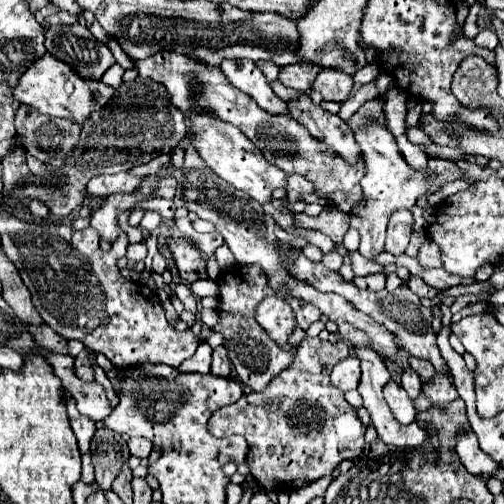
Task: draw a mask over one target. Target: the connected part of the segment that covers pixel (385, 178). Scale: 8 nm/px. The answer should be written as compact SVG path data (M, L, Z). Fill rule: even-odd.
M371 123L365 127L365 131L355 133L357 143L361 145L361 153L367 165L367 173L361 179L365 205L355 205L351 211L351 223L361 235L361 247L359 253L367 259L373 259L383 251L385 243L385 229L389 225L389 217L399 209L411 209L419 197L423 197L431 187L431 173L427 167L413 169L407 165L405 157L401 155L397 141L391 131L377 127L377 123Z

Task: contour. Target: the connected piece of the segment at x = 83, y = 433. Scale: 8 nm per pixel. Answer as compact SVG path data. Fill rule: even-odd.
M65 391L63 395L63 403L65 403L65 409L67 409L67 415L71 419L71 429L79 441L79 449L81 449L81 459L83 459L83 475L81 479L85 483L93 483L95 477L93 477L93 465L91 465L91 455L89 455L89 443L91 443L91 437L95 433L95 423L85 419L83 415L77 413L75 409L75 403L73 403L73 397Z

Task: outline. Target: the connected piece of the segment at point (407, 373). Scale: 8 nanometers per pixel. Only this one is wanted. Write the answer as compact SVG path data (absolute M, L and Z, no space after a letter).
M405 369L403 371L403 379L401 379L401 387L407 391L407 395L409 395L409 399L411 401L415 401L417 397L419 397L419 393L421 393L421 379L419 379L419 375L413 371L413 369Z

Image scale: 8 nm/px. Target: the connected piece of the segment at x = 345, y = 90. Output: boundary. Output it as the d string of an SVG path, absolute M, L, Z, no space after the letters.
M321 71L319 77L327 77L327 85L319 83L317 81L313 83L311 89L317 89L323 93L323 97L327 97L327 101L339 101L343 103L349 95L351 95L351 89L353 89L353 79L341 71Z

